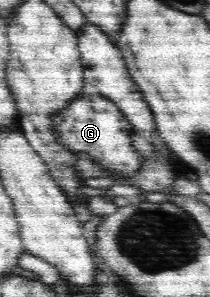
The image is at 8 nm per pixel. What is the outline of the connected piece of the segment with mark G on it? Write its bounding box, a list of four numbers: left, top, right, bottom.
[55,94,145,183]

